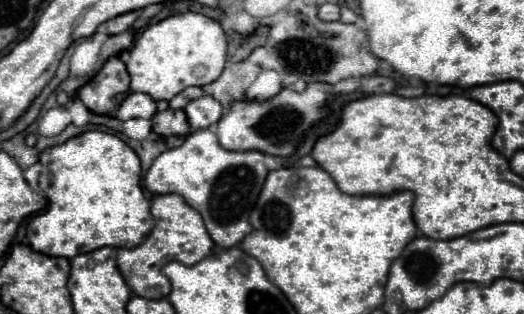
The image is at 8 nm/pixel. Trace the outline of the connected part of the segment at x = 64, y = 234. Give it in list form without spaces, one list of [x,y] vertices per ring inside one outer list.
[[[100,130],[78,134],[64,144],[46,148],[40,154],[40,162],[42,162],[40,190],[46,196],[48,206],[40,214],[36,214],[26,226],[26,236],[36,252],[44,252],[46,256],[74,258],[78,254],[88,254],[104,246],[136,248],[138,244],[144,242],[144,238],[154,228],[150,202],[144,198],[140,186],[140,178],[142,178],[140,158],[118,136]]]

